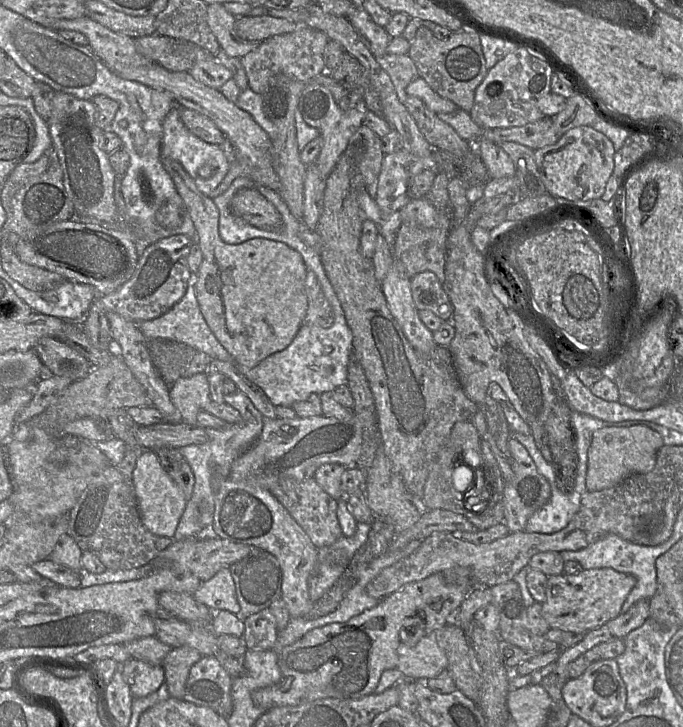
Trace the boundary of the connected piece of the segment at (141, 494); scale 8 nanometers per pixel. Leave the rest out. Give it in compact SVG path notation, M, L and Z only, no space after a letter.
M144 450L137 458L133 470L133 485L137 507L143 525L151 533L173 540L176 528L188 501L162 468L155 451Z

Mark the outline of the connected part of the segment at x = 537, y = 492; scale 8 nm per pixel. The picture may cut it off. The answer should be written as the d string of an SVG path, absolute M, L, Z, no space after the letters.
M514 437L508 440L508 448L512 457L513 478L505 482L503 502L504 502L504 524L510 532L525 531L529 518L551 497L551 487L547 479L542 476L528 451Z

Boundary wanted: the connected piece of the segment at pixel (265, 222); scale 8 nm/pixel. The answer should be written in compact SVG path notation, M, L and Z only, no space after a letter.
M256 186L238 190L231 200L230 209L248 224L263 230L276 231L283 226L281 214Z

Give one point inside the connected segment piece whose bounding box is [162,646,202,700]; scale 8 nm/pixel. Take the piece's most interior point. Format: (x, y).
(177, 664)

